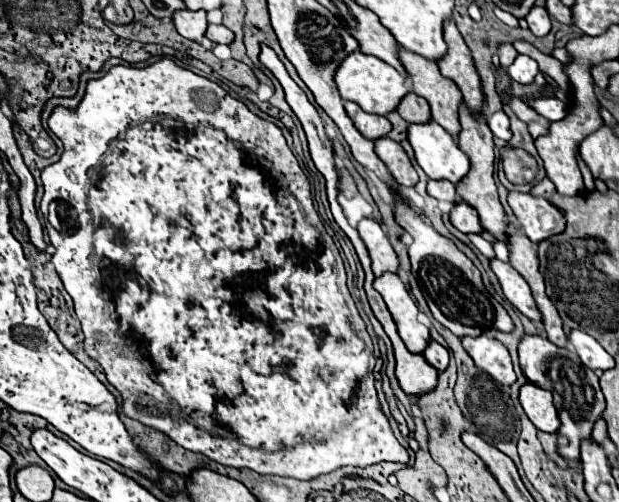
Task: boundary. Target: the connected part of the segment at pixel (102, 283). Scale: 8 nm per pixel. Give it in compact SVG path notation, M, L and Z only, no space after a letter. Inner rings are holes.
M163 57L153 65L147 65L141 69L129 67L129 65L115 65L101 79L91 79L87 83L85 97L77 105L77 109L69 109L61 105L53 109L49 117L49 129L63 141L61 159L45 167L41 173L41 179L45 185L45 195L41 199L41 213L45 219L45 229L49 233L51 245L55 247L51 263L57 269L67 293L75 303L75 313L81 321L81 329L85 335L85 353L103 367L107 381L121 393L123 397L121 409L127 417L137 419L143 425L153 427L157 431L163 431L165 435L169 435L169 439L173 439L183 449L201 453L227 467L247 467L263 475L269 473L269 475L281 475L281 477L293 477L293 479L313 479L313 477L331 473L343 465L367 467L381 461L407 463L409 459L407 449L397 441L391 429L389 417L381 411L381 405L377 399L375 379L373 379L375 357L373 357L373 347L369 347L371 335L367 333L365 323L347 289L347 274L340 252L321 223L320 215L313 204L308 178L299 167L285 137L281 135L281 129L275 123L251 113L243 101L233 99L225 89L221 89L217 83L209 81L207 77L177 65L169 57ZM263 157L269 159L271 163L265 161ZM125 217L129 217L129 221L133 223L121 223Z

